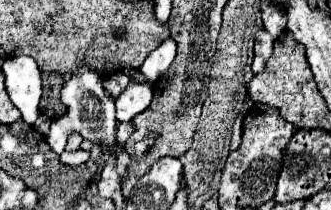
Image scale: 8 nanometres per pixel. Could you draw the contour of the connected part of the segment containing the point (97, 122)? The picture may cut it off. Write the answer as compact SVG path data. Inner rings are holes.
M80 69L76 75L72 75L72 77L64 83L64 87L62 87L62 103L66 105L68 111L66 111L64 117L59 117L52 121L49 134L45 137L51 149L55 153L61 154L65 150L68 135L70 135L72 131L78 131L84 139L92 141L94 145L106 147L106 149L110 151L110 155L116 153L116 169L118 169L120 179L124 181L132 157L126 153L124 147L116 145L116 107L114 107L114 101L110 99L108 93L104 91L100 75L92 73L90 69Z

